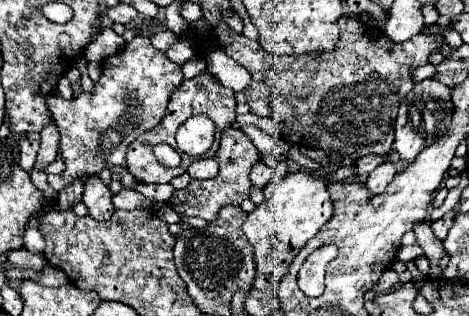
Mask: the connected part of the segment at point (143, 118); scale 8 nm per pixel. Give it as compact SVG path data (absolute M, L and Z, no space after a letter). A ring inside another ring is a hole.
M139 34L135 36L135 40L131 40L121 52L117 52L115 56L109 56L103 60L103 74L99 78L99 82L95 82L95 90L93 92L79 92L75 98L65 100L61 98L61 94L49 94L47 98L47 108L53 114L53 122L59 126L61 132L61 158L65 162L65 172L59 176L49 174L49 186L59 192L65 186L73 184L75 180L83 180L85 176L95 176L101 170L109 168L109 166L125 166L125 152L129 148L129 144L143 134L145 130L155 128L167 108L169 96L171 92L177 88L177 84L183 80L181 68L171 62L167 58L165 52L159 52L151 46L149 38Z

